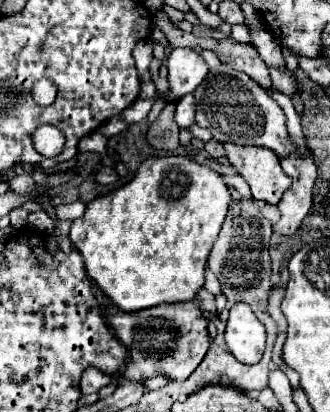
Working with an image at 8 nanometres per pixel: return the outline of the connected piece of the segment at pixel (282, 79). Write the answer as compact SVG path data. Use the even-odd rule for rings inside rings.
M271 68L271 80L273 86L277 86L281 92L285 92L287 96L295 94L295 80L293 80L293 72L281 72L277 68Z

